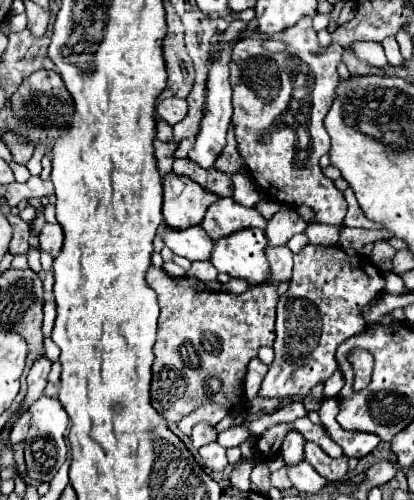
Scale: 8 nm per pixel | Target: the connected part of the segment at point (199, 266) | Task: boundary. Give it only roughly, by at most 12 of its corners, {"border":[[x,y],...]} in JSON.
{"border":[[195,261],[187,277],[199,281],[217,279],[217,269],[207,261]]}

